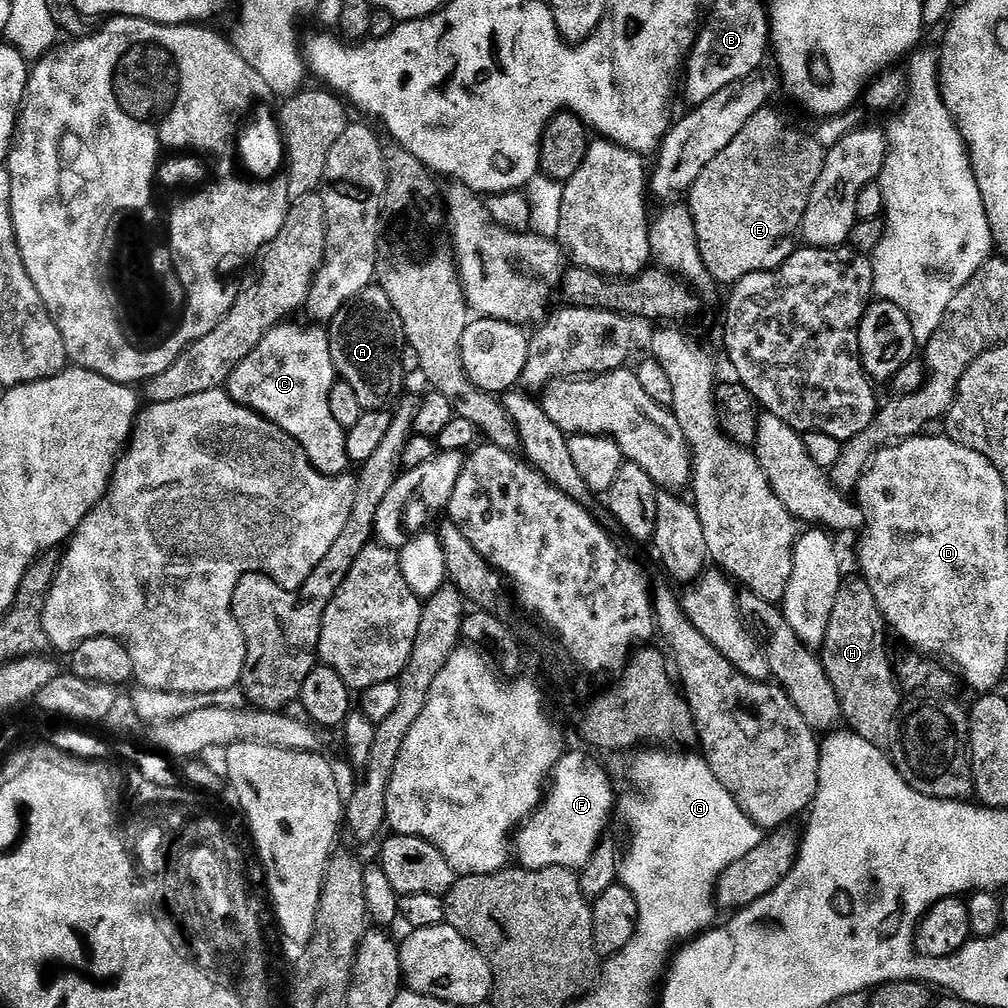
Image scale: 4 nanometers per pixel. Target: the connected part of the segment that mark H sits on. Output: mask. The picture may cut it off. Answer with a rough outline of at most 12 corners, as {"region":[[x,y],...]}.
{"region":[[870,586],[841,587],[822,649],[843,723],[893,739],[900,692]]}

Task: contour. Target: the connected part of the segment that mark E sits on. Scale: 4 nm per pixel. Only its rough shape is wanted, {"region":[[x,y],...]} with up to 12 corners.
{"region":[[767,106],[686,196],[717,285],[782,267],[825,145]]}

